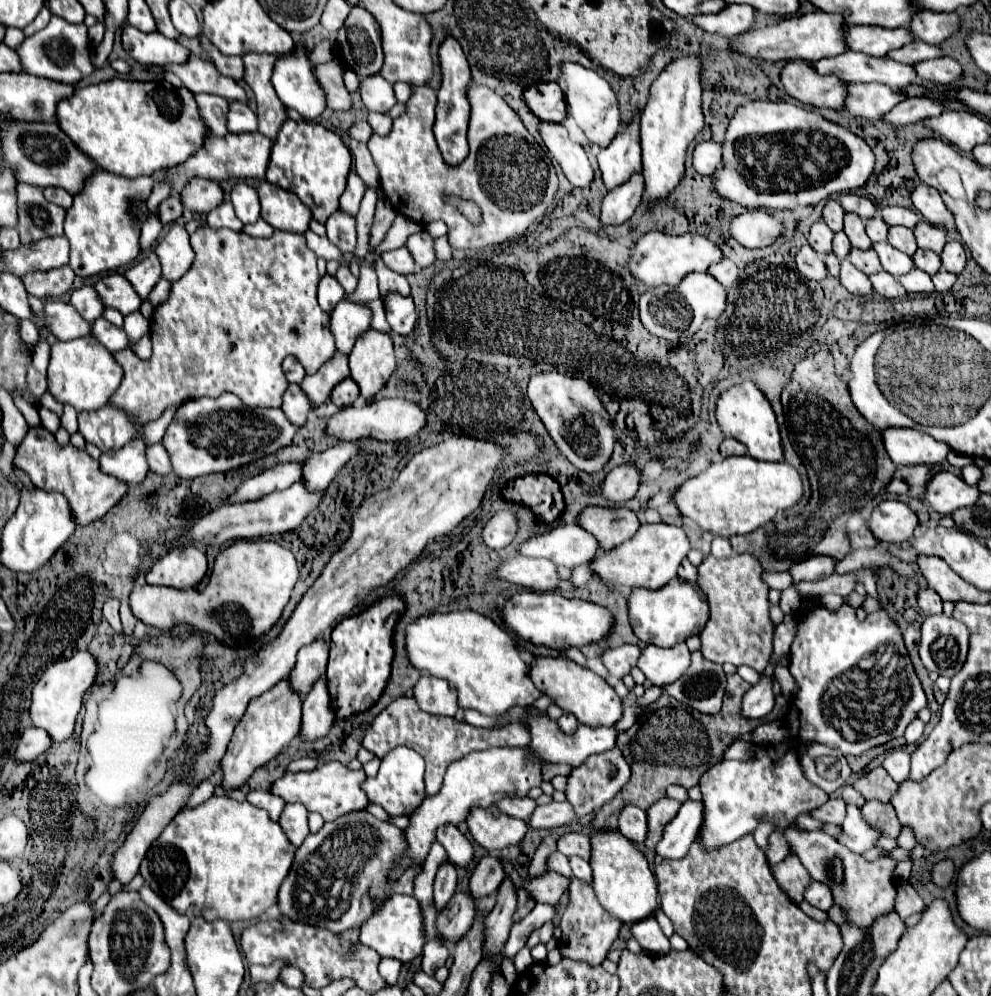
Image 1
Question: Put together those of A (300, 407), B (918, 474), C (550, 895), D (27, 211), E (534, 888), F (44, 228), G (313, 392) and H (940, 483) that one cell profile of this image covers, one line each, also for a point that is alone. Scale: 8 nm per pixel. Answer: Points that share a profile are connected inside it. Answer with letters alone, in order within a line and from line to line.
A
B
C E
D F
G
H

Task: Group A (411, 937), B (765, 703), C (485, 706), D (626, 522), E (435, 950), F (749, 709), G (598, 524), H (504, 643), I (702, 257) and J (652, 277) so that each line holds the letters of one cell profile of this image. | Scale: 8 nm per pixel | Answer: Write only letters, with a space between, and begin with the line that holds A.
A
B F
C H
D G
E
I J

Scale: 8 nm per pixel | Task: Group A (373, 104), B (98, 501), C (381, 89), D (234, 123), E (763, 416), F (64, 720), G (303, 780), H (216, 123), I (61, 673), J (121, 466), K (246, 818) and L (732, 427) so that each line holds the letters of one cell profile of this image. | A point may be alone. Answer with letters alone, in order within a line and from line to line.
A C
B
D
E L
F I
G
H
J
K

